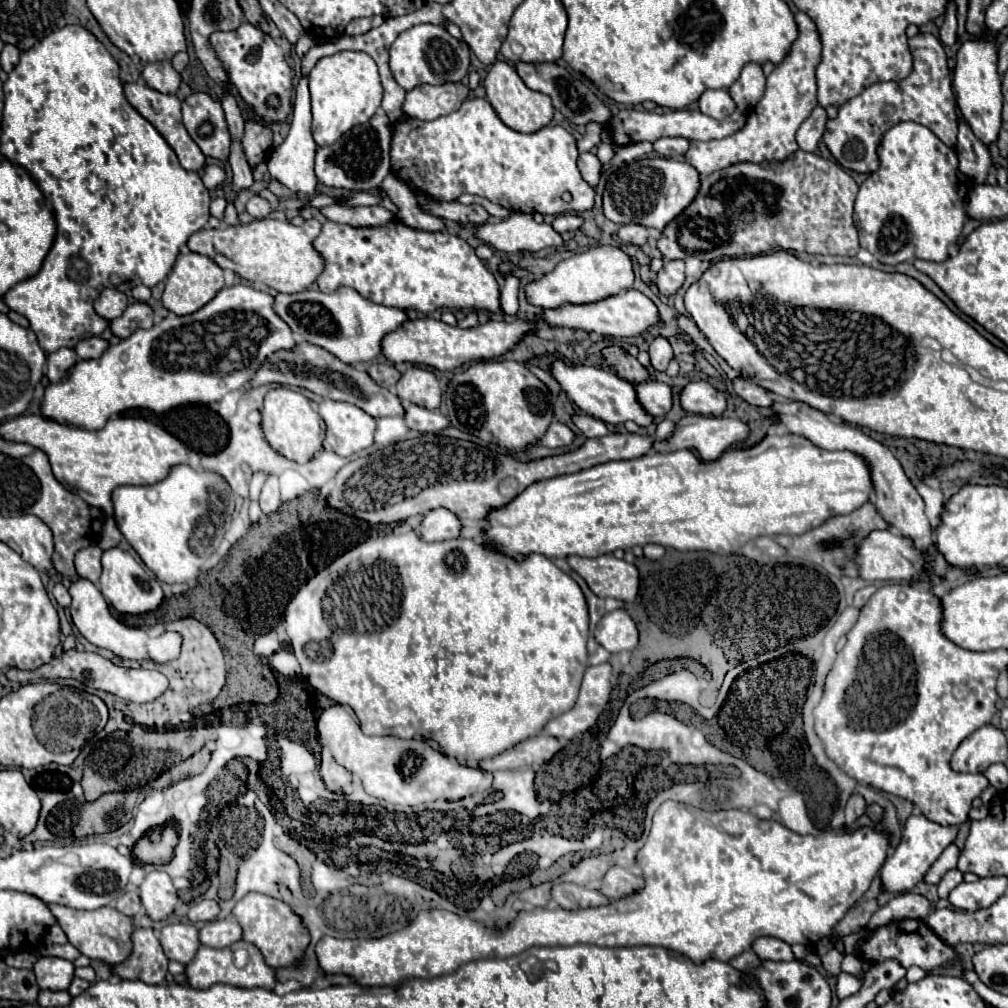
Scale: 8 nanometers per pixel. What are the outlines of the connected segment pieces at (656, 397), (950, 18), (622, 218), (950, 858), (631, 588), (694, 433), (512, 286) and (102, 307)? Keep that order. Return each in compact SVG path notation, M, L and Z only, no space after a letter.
M645 381L637 387L637 397L641 399L641 405L645 411L649 411L653 417L665 417L673 407L673 387L661 381Z
M953 1L947 5L945 21L939 29L939 39L943 41L943 45L953 45L957 41L957 21L955 21L955 3Z
M655 157L655 159L639 159L631 165L623 165L613 171L607 179L605 193L603 193L603 211L605 217L625 225L625 223L639 223L643 227L653 227L663 231L691 201L697 197L701 187L699 173L693 165L685 161Z
M951 843L951 845L941 853L941 857L935 861L935 865L929 869L929 873L937 873L937 883L943 879L943 875L945 875L949 869L955 869L957 857L959 857L959 847L957 847L955 843Z
M573 555L567 557L567 563L585 579L597 597L635 601L639 591L639 571L633 563L627 563L613 555L601 555L593 559Z
M685 415L679 423L677 429L673 433L673 437L669 437L663 443L655 441L655 449L659 451L679 451L679 449L695 449L699 453L701 459L705 461L713 461L717 459L723 451L727 451L729 447L747 441L751 429L747 423L739 421L739 419L727 419L727 417L707 417L707 415Z
M507 277L505 285L501 289L501 309L505 315L515 315L519 309L519 301L517 301L517 293L519 293L519 279L517 277Z
M105 289L101 291L99 299L95 301L95 311L103 317L103 319L115 319L119 317L123 311L127 309L127 295L117 291L117 289Z

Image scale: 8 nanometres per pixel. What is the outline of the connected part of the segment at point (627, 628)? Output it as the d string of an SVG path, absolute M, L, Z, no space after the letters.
M617 609L607 613L601 623L597 623L595 639L611 653L633 651L639 643L639 633L635 621L629 617L625 609Z

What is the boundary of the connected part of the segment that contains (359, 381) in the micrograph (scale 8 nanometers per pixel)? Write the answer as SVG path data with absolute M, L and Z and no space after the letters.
M299 343L297 347L293 347L289 351L273 353L263 363L261 371L257 371L257 375L253 377L253 387L265 385L265 383L303 387L325 399L351 403L351 405L363 409L365 413L369 413L371 417L385 417L385 415L401 417L403 415L403 405L401 405L399 397L389 393L385 387L377 385L365 371L357 371L355 367L341 363L339 359L333 359L333 355L329 355L327 351L321 351L321 347L313 347L313 345L305 345L305 343Z

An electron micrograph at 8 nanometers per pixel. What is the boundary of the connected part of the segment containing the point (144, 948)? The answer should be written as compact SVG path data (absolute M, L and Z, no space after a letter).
M135 929L133 955L115 967L121 979L139 979L143 983L163 983L169 959L153 929Z

